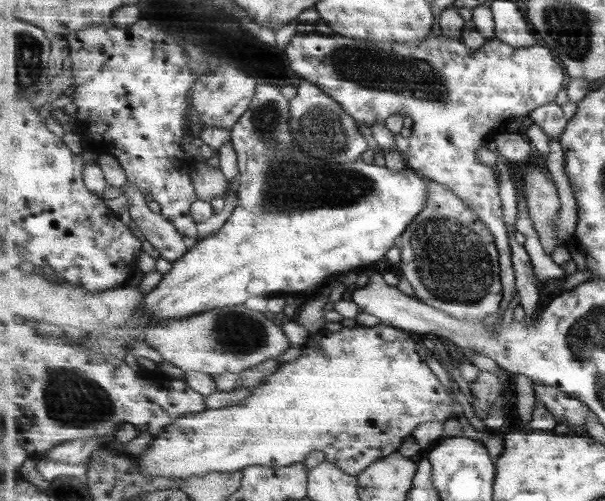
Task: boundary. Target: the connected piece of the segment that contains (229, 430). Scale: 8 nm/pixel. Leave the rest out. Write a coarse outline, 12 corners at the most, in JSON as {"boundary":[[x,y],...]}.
{"boundary":[[384,323],[324,329],[134,459],[188,479],[314,450],[359,475],[452,395]]}

